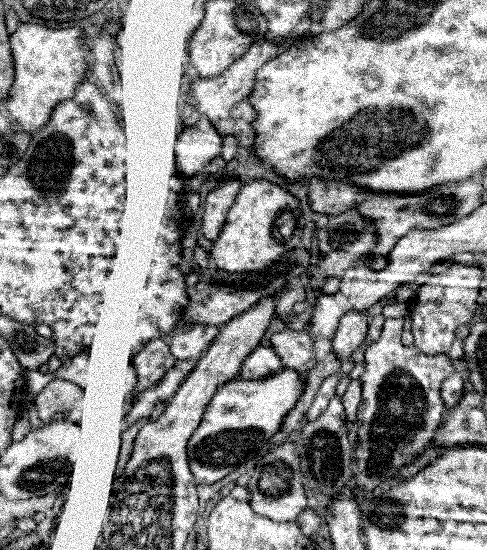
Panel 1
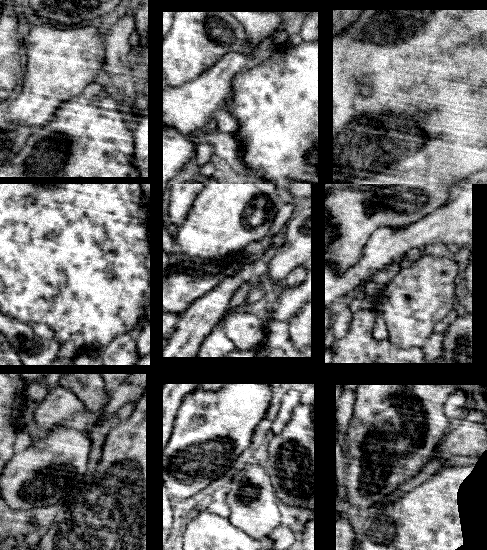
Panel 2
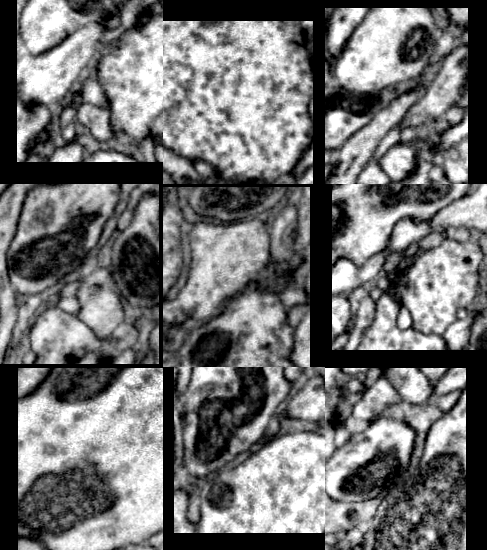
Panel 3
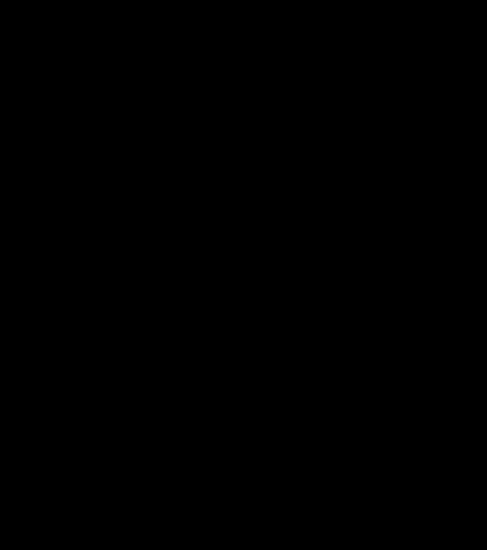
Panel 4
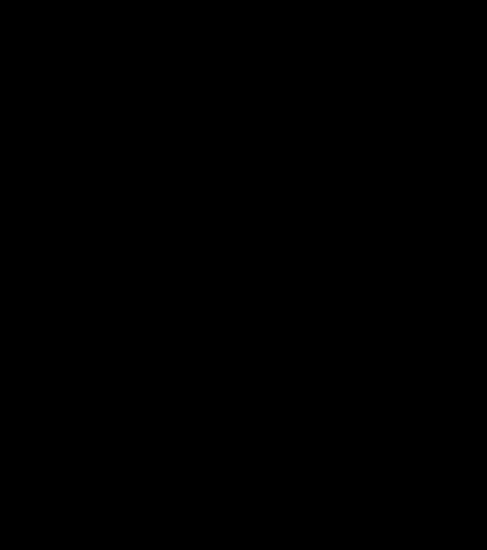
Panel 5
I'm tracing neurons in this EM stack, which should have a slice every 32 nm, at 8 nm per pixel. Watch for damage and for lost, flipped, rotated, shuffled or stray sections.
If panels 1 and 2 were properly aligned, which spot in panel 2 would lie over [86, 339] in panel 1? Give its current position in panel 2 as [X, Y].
[89, 340]

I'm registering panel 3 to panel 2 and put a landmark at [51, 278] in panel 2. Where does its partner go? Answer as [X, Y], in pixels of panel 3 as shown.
[214, 117]

